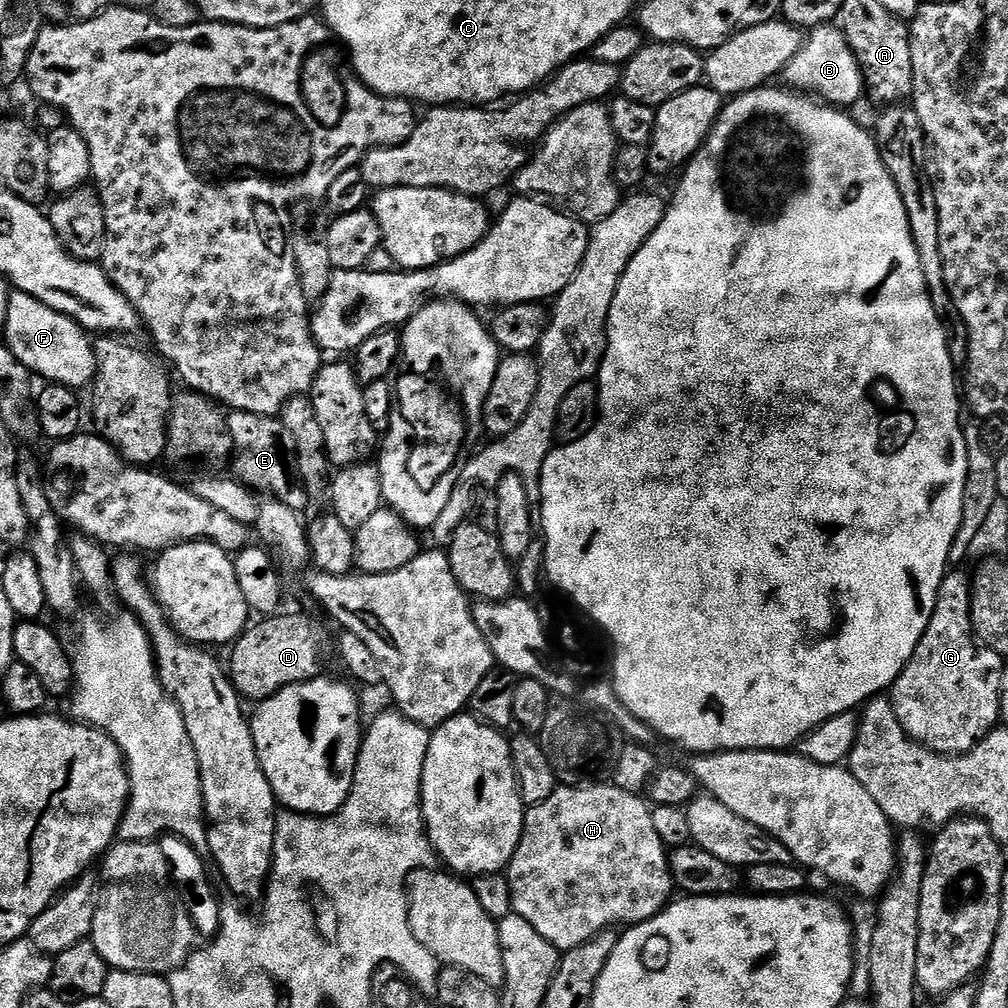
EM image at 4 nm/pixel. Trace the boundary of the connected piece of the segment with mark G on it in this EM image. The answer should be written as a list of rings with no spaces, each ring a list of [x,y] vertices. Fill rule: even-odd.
[[[952,570],[938,586],[934,614],[902,674],[890,689],[894,714],[904,733],[941,756],[961,756],[985,740],[1001,723],[1000,687],[1005,661],[984,647],[972,630],[972,582],[969,573]]]

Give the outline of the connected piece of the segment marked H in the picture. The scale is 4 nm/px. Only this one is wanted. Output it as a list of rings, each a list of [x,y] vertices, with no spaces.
[[[597,782],[587,786],[558,786],[546,802],[531,805],[524,814],[524,829],[518,850],[514,850],[514,858],[508,863],[506,875],[510,882],[510,898],[512,899],[512,911],[515,915],[526,918],[546,942],[550,942],[554,947],[559,948],[561,953],[570,951],[574,946],[582,946],[582,942],[590,942],[600,932],[606,932],[615,929],[616,924],[631,926],[641,924],[643,920],[653,920],[658,913],[664,911],[673,899],[674,881],[672,871],[668,868],[667,846],[684,846],[692,839],[690,834],[690,818],[684,808],[675,808],[674,806],[655,806],[652,811],[652,824],[648,821],[648,812],[640,808],[641,797],[634,792],[623,792],[614,786],[609,786],[604,782]]]

